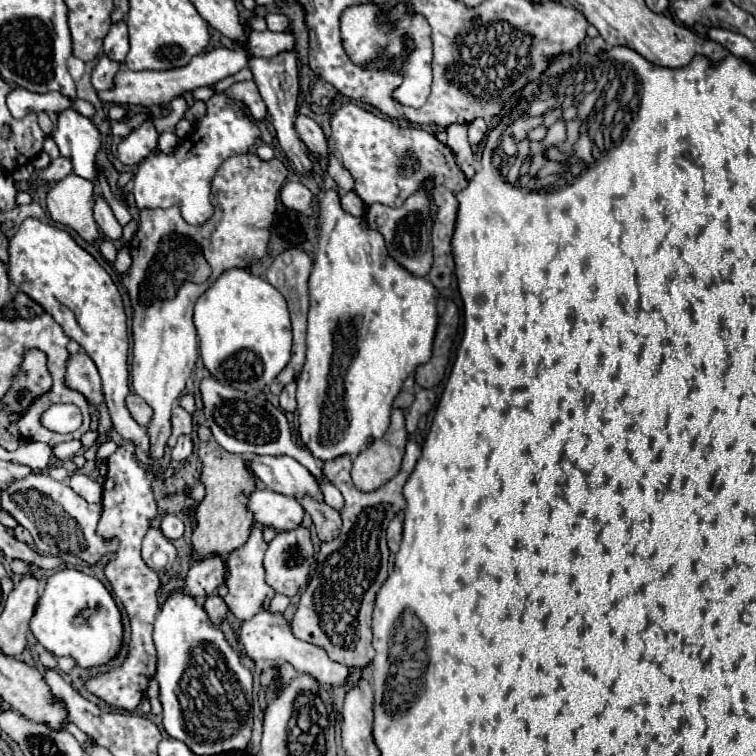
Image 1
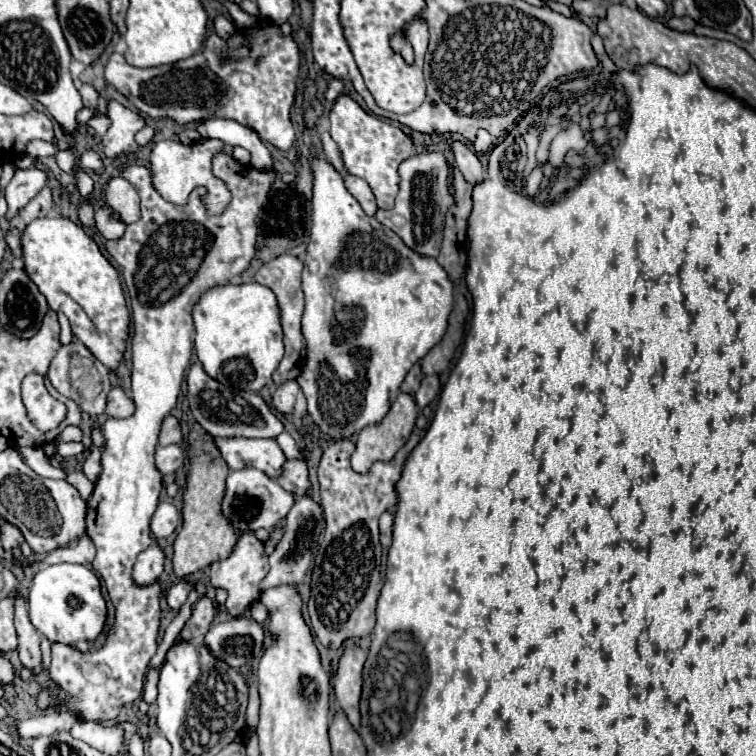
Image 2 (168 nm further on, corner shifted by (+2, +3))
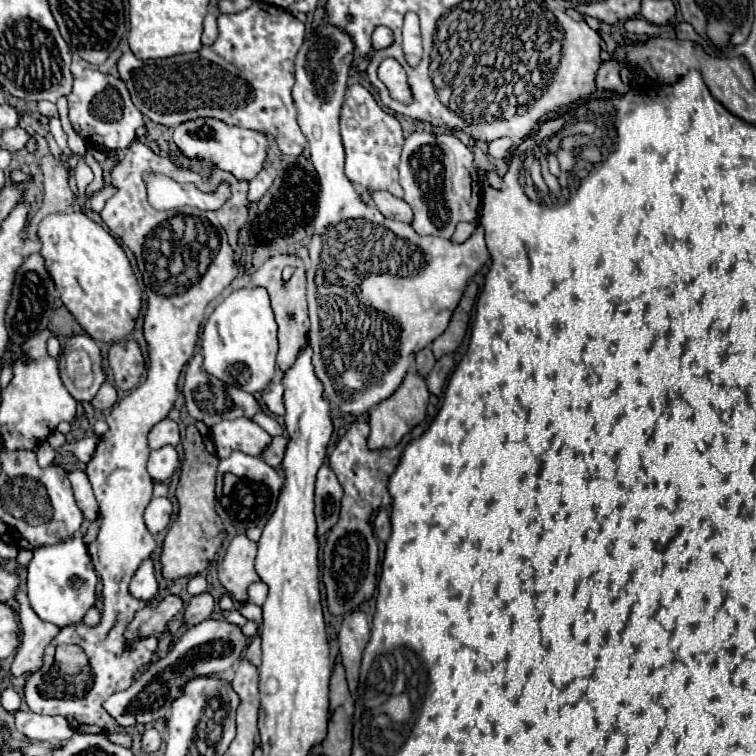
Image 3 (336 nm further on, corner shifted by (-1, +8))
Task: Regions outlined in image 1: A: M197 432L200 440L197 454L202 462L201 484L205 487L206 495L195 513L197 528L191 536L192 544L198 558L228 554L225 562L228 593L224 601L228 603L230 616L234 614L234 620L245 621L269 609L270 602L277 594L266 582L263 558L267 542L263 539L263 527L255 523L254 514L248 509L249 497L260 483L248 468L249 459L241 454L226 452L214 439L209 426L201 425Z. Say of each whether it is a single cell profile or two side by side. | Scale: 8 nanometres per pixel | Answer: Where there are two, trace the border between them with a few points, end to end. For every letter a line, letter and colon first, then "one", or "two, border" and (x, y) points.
A: two, border (255, 523), (247, 539), (239, 547), (227, 553)

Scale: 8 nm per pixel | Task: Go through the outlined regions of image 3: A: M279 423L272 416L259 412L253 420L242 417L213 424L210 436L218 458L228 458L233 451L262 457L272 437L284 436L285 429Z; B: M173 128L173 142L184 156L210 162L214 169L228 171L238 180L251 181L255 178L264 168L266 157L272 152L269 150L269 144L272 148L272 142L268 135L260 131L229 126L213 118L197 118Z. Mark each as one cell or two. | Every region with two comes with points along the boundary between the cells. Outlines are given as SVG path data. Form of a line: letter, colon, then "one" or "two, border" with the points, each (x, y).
A: two, border (252, 421), (262, 428), (272, 436)
B: one

